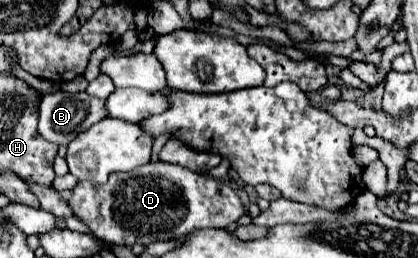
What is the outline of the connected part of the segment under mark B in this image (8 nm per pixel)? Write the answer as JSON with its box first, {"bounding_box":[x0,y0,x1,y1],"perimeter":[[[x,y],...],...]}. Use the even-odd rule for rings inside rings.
{"bounding_box":[37,92,107,144],"perimeter":[[[51,92],[45,94],[39,102],[39,126],[37,132],[39,136],[43,136],[45,140],[51,140],[53,144],[69,144],[77,132],[89,128],[91,124],[103,120],[107,116],[105,112],[105,102],[93,96],[87,96],[85,92],[77,92],[77,94],[69,94],[69,92]]]}

